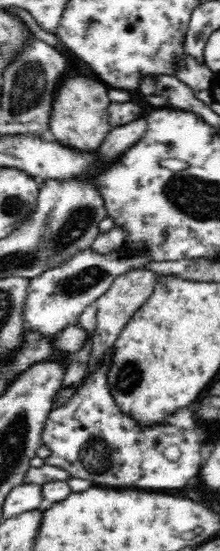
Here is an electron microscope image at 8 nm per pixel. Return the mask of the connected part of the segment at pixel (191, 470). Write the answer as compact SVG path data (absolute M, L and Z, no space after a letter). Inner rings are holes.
M113 349L108 350L102 364L88 374L78 392L49 414L41 436L43 445L50 449L44 465L62 468L70 477L94 481L96 486L104 484L158 492L193 487L199 480L196 476L202 466L195 429L165 424L140 425L132 415L120 411L107 383L112 355ZM168 446L178 448L180 456L176 460L168 460L164 452Z

